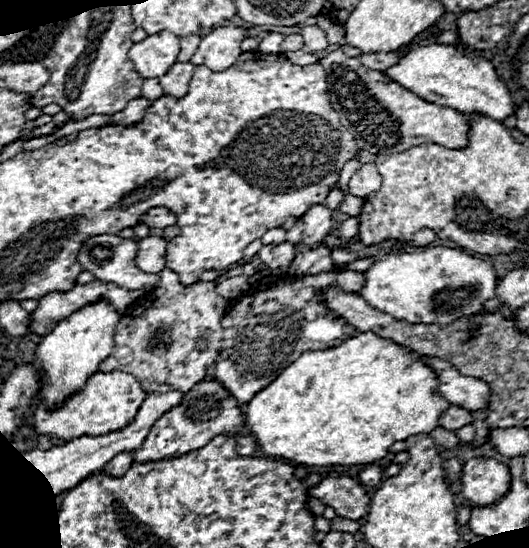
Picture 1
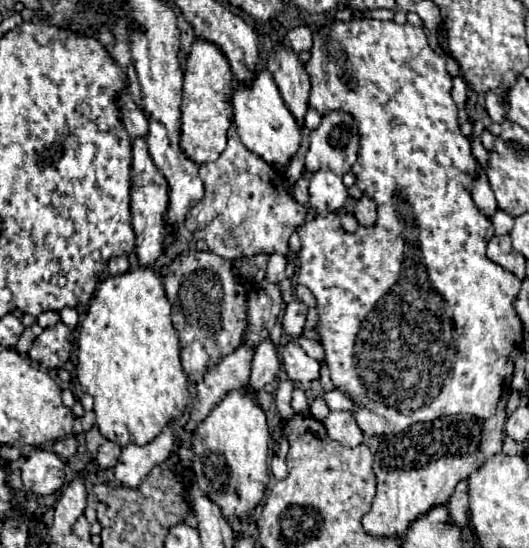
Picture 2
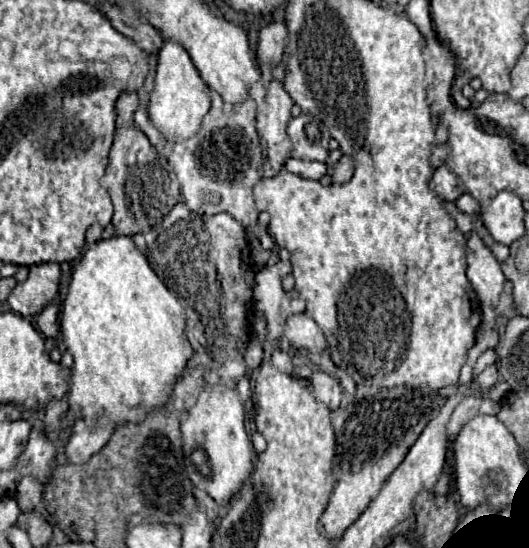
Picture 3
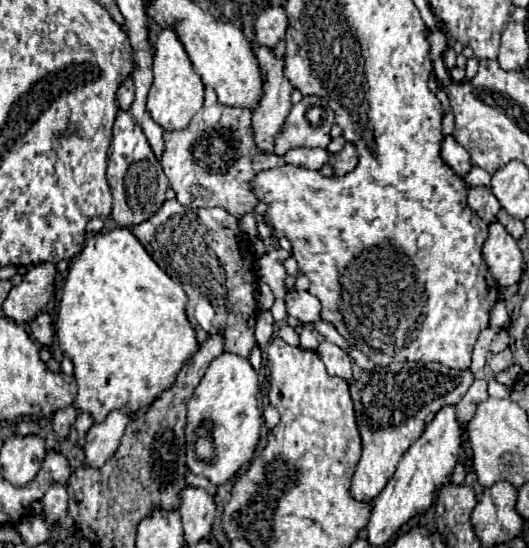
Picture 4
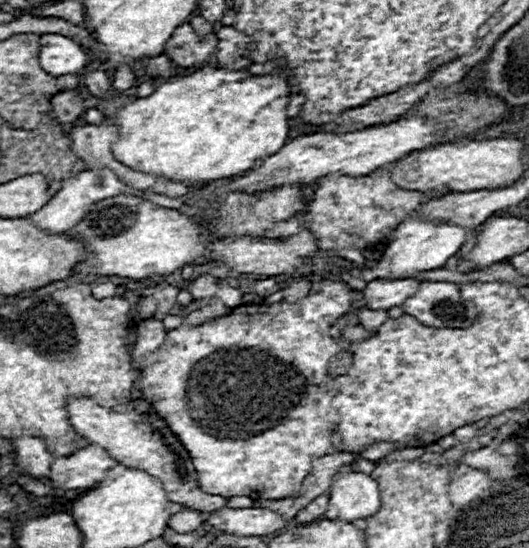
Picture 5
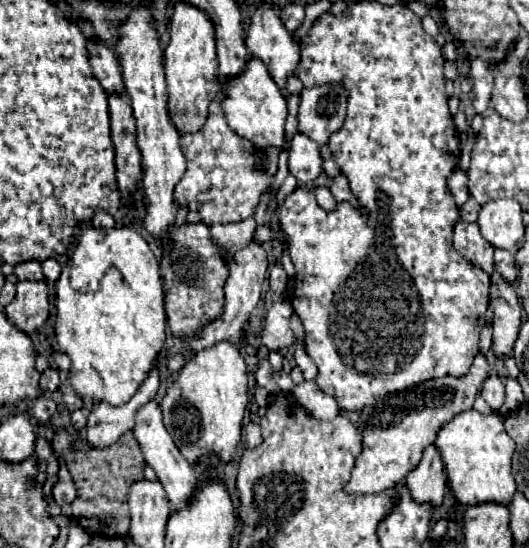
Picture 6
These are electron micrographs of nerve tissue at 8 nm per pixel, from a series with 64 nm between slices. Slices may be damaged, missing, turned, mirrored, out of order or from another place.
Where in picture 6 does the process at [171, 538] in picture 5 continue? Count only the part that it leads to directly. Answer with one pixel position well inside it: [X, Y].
[514, 394]

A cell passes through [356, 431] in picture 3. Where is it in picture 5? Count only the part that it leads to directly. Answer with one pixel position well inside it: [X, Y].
[132, 433]

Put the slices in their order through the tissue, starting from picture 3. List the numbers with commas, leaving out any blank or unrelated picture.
3, 4, 1, 2, 6, 5

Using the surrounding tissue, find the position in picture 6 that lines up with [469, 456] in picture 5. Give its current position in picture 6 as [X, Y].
[478, 103]

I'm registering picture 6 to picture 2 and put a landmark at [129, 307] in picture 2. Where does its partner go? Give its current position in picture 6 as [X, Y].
[115, 267]

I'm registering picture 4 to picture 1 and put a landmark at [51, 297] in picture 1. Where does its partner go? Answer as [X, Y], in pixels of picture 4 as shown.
[285, 59]

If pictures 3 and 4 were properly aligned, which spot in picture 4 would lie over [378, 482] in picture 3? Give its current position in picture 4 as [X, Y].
[399, 453]

